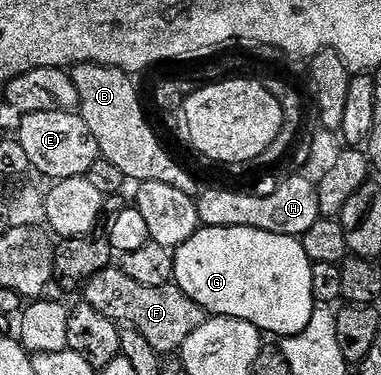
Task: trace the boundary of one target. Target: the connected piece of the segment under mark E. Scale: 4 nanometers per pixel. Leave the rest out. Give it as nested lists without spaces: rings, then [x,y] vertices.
[[[42,111],[23,115],[16,138],[22,142],[29,155],[33,171],[40,172],[51,181],[87,175],[92,162],[99,159],[96,137],[78,112]]]

